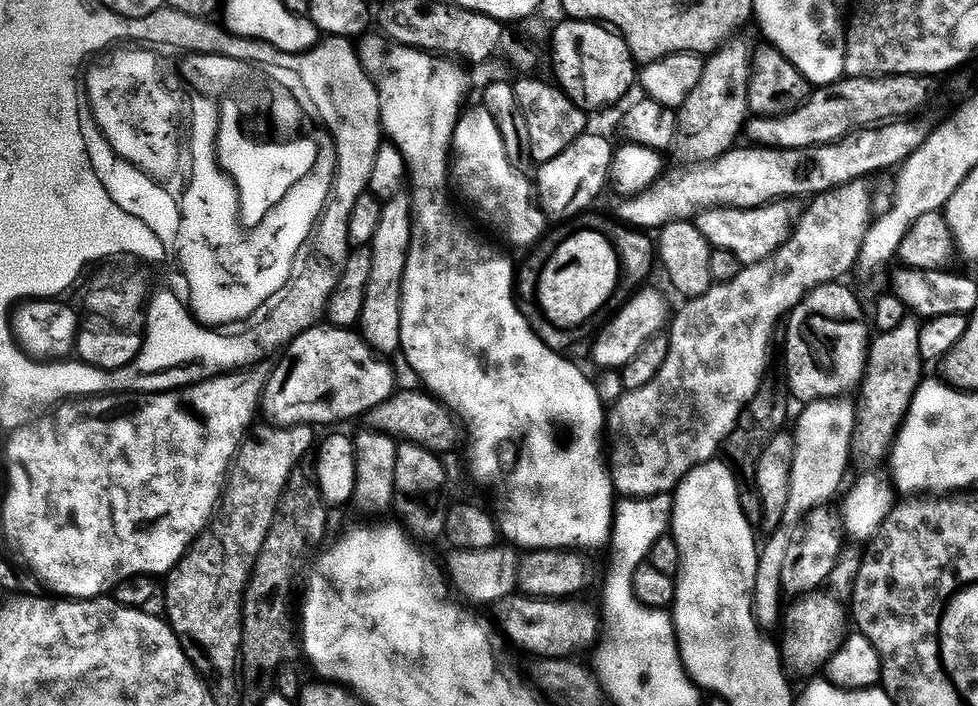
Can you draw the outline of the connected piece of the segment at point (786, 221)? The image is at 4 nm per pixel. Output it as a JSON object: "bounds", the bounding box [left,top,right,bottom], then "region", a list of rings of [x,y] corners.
{"bounds":[694,202,794,265],"region":[[[773,202],[761,208],[707,208],[696,217],[694,223],[708,239],[713,249],[737,256],[741,265],[757,264],[772,256],[787,242],[794,231],[794,216],[787,203]]]}

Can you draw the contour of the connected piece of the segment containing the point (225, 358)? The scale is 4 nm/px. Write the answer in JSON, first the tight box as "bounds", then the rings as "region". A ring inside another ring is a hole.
{"bounds":[176,36,382,389],"region":[[[334,36],[321,39],[320,52],[315,52],[313,48],[309,49],[312,56],[307,52],[301,53],[304,60],[288,60],[290,53],[284,56],[284,64],[296,64],[300,68],[296,76],[302,72],[304,74],[298,80],[308,80],[308,87],[312,88],[312,95],[316,100],[320,100],[320,106],[315,110],[319,118],[328,123],[328,128],[336,138],[336,188],[334,184],[334,197],[327,203],[323,209],[318,236],[320,232],[320,250],[318,256],[320,260],[312,260],[308,264],[308,284],[299,278],[289,280],[287,291],[274,294],[272,298],[250,318],[250,326],[246,334],[240,337],[221,337],[211,333],[204,333],[201,329],[195,327],[191,320],[188,320],[186,308],[180,308],[176,304],[176,389],[187,388],[190,384],[201,384],[203,380],[213,380],[216,376],[226,376],[239,373],[241,370],[251,369],[253,366],[267,361],[271,352],[276,352],[289,345],[296,336],[296,327],[304,316],[306,310],[304,304],[316,308],[325,303],[336,291],[340,276],[344,273],[344,267],[348,262],[350,255],[350,245],[348,231],[350,230],[351,216],[354,214],[355,203],[358,202],[370,186],[372,181],[372,168],[376,165],[377,156],[381,155],[380,140],[382,141],[382,129],[380,127],[380,97],[381,93],[376,92],[376,84],[373,77],[364,67],[357,49],[351,48],[349,41],[343,36]],[[291,292],[301,292],[300,296],[290,296]]]}

